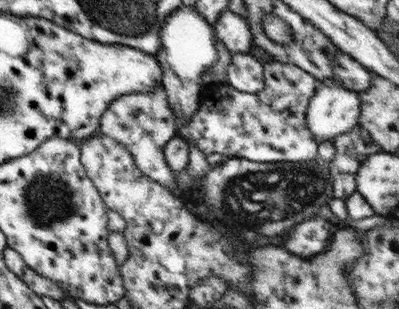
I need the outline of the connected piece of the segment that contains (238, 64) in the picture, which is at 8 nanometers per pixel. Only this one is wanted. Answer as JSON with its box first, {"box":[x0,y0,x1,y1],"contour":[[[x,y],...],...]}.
{"box":[226,53,264,93],"contour":[[[251,53],[232,54],[226,68],[226,82],[236,90],[257,93],[264,88],[264,65]]]}

